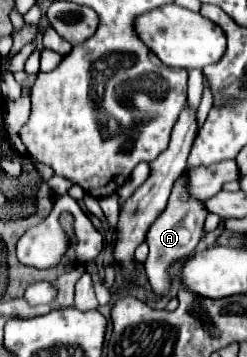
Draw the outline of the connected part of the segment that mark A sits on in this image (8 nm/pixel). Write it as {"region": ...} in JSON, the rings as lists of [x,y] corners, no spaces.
{"region":[[[177,179],[171,199],[163,211],[163,215],[159,215],[153,225],[147,231],[147,245],[149,245],[149,255],[145,259],[145,271],[149,277],[149,283],[153,287],[155,293],[165,295],[169,291],[169,265],[191,255],[199,243],[199,239],[203,237],[203,221],[207,217],[207,211],[203,211],[203,203],[197,199],[187,199],[187,191],[185,191],[185,179]]]}

